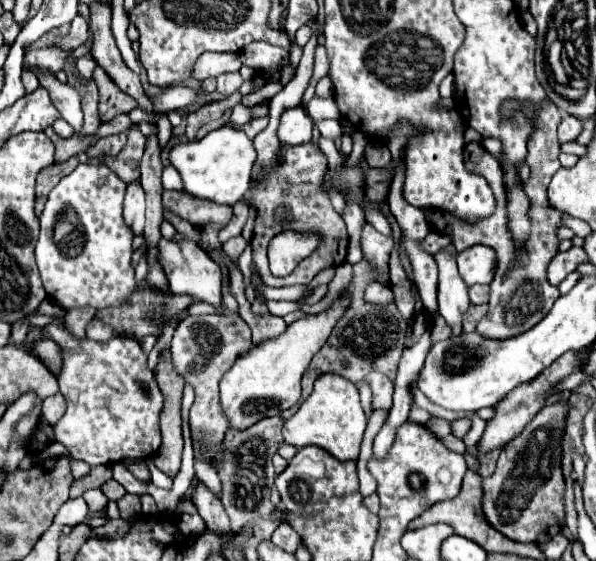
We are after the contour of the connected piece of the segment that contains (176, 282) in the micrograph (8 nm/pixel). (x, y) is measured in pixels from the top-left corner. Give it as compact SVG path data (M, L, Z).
M178 234L172 240L160 238L158 242L158 264L162 266L170 292L188 294L196 302L208 302L212 306L222 306L222 274L218 264L188 236Z

